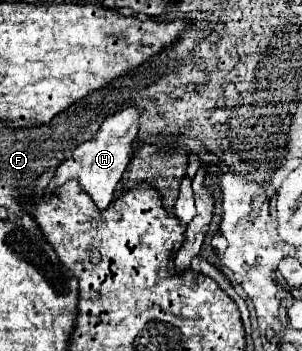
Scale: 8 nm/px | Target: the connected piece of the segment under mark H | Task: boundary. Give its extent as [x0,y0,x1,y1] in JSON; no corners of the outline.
[49,107,141,209]

